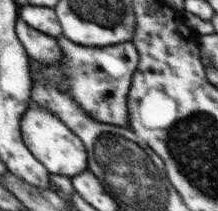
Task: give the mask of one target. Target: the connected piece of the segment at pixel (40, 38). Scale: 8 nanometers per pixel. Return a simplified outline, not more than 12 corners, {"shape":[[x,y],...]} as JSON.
{"shape":[[29,27],[17,30],[30,59],[59,67],[56,38]]}

